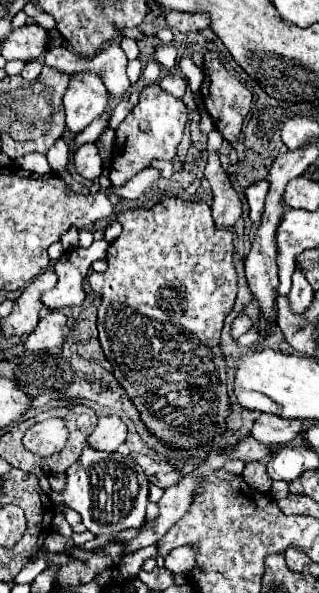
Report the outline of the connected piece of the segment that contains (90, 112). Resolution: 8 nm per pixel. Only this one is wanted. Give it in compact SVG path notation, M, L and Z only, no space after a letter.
M77 72L63 94L63 108L67 114L67 128L79 134L87 124L103 114L107 108L107 88L97 74Z

